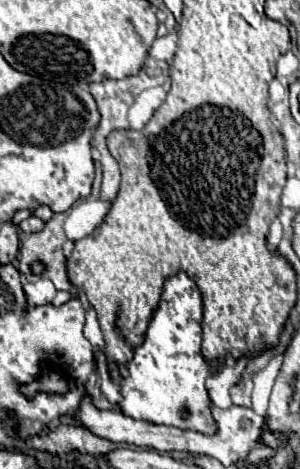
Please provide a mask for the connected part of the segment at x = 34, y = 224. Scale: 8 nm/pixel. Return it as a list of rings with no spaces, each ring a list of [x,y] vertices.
[[[31,215],[29,219],[25,219],[25,221],[21,221],[19,223],[19,227],[21,227],[21,231],[25,231],[25,233],[35,233],[35,231],[41,231],[43,229],[43,221],[41,219],[37,219],[35,215]]]

